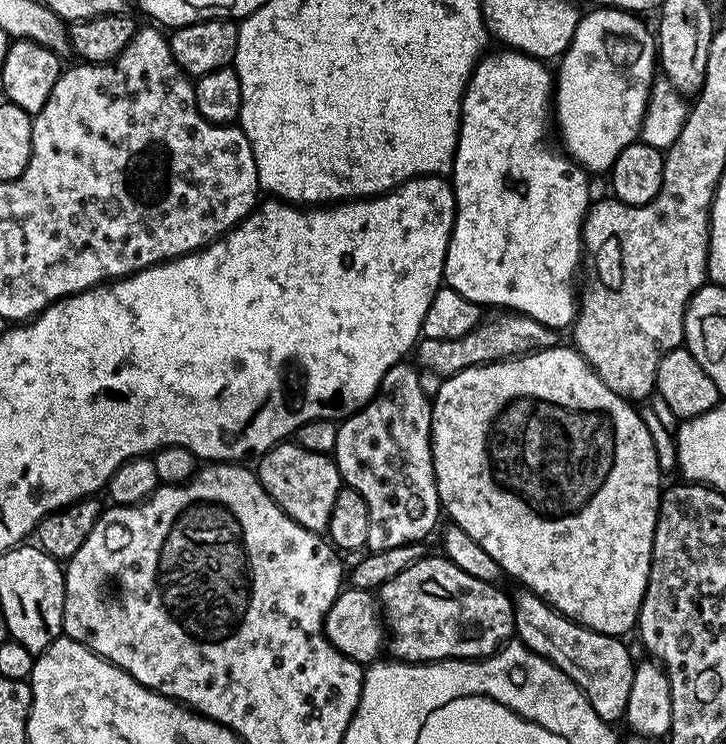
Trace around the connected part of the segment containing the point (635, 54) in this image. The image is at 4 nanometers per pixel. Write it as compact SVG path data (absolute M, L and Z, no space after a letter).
M597 6L593 12L585 11L577 22L577 29L574 30L573 40L569 46L559 57L558 64L560 69L554 72L554 124L558 129L560 127L560 140L563 151L571 156L581 168L589 173L595 172L607 173L613 162L618 158L618 154L622 154L622 150L626 150L626 146L637 143L640 136L640 127L644 125L644 115L648 109L648 99L652 93L652 85L658 76L658 57L656 55L656 38L651 27L647 28L643 24L641 17L634 12L623 12L620 8L605 8Z

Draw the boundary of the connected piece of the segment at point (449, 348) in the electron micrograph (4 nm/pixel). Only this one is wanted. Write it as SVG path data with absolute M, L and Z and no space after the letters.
M496 310L491 314L493 316L485 315L480 324L474 326L474 330L470 330L470 334L462 334L462 338L421 339L414 349L414 357L416 356L417 360L415 363L425 372L433 372L447 378L467 368L493 364L499 360L511 360L518 356L529 356L532 352L550 350L561 343L561 329L546 326L521 312Z

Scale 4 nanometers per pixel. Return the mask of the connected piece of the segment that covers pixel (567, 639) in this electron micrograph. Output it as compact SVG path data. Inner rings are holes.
M523 586L515 590L516 596L514 592L511 597L515 639L534 654L558 666L570 682L577 684L590 706L594 706L594 714L598 714L598 718L610 726L615 725L615 720L623 721L636 669L632 652L624 645L625 641L621 637L576 624L569 616L557 612L541 596L535 596Z

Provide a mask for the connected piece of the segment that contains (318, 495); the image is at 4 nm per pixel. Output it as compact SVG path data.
M281 442L259 457L260 485L270 494L276 505L298 526L311 532L327 533L330 510L334 510L334 498L340 492L342 481L331 455L314 454L295 442Z

